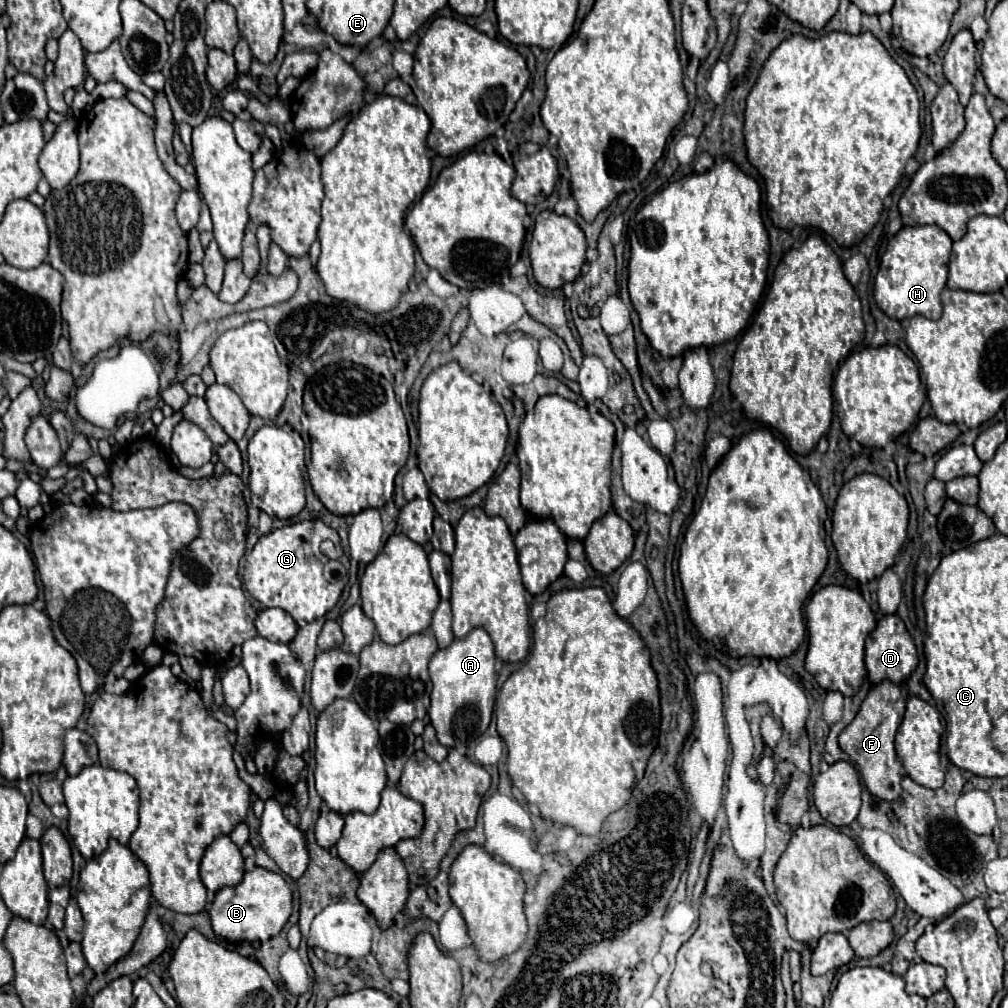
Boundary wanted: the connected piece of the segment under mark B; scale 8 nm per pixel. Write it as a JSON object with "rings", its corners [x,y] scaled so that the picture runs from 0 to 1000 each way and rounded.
{"rings":[[[252,861],[242,867],[236,879],[220,881],[208,899],[208,913],[214,931],[226,935],[264,935],[272,931],[290,905],[290,885],[278,867],[262,861]]]}

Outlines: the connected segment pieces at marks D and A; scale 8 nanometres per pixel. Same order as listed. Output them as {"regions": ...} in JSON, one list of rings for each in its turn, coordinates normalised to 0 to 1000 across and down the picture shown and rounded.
{"regions":[[[[887,609],[887,611],[877,611],[869,625],[859,633],[859,665],[861,665],[861,673],[865,679],[873,679],[875,675],[883,675],[887,679],[897,677],[905,665],[911,659],[911,651],[909,651],[909,641],[903,633],[903,629],[899,627],[897,617]]],[[[470,623],[462,633],[450,635],[444,643],[435,645],[427,655],[429,673],[429,700],[425,704],[427,716],[433,724],[435,736],[442,742],[458,742],[476,732],[486,718],[490,687],[492,687],[492,651],[482,625]]]]}

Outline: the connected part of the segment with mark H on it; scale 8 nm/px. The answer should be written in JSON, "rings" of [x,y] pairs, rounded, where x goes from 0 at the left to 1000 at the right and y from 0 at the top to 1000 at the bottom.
{"rings":[[[899,224],[883,240],[873,258],[873,268],[867,280],[867,298],[871,306],[889,317],[917,313],[921,317],[931,317],[935,313],[933,290],[938,284],[940,258],[944,250],[942,234],[927,224]]]}

